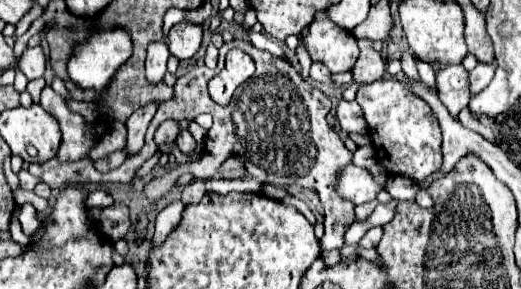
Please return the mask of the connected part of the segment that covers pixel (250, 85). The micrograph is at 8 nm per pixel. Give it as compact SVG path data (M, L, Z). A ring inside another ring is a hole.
M232 40L230 44L224 44L222 48L219 48L218 65L215 70L198 66L178 78L174 86L174 98L158 106L158 112L148 126L146 144L142 152L126 158L120 168L112 170L110 174L100 174L94 170L92 160L88 158L78 160L78 162L68 162L68 164L60 164L56 158L52 158L46 164L44 162L30 164L28 170L30 174L46 182L52 190L60 190L64 186L88 186L88 184L106 184L106 182L128 184L132 182L138 166L156 152L152 136L162 122L166 120L182 121L184 118L192 120L196 114L210 113L214 118L214 124L208 130L202 158L196 162L181 164L165 175L150 181L145 187L148 199L160 200L176 185L179 176L183 173L194 174L200 180L210 180L230 156L238 156L244 162L256 162L256 170L246 168L246 176L240 180L238 192L260 192L260 186L268 184L268 174L276 174L276 178L284 178L284 186L298 184L302 188L312 188L314 192L318 192L320 202L324 206L326 232L320 244L322 248L342 248L344 230L354 222L354 204L336 194L334 178L338 170L342 170L344 166L352 162L352 152L346 150L338 132L326 122L326 114L330 112L330 106L332 104L326 98L326 94L310 86L286 60L260 52L246 40ZM228 48L240 48L246 54L250 54L256 60L256 72L250 80L246 80L234 92L232 102L222 107L218 106L208 94L208 80L224 67Z

